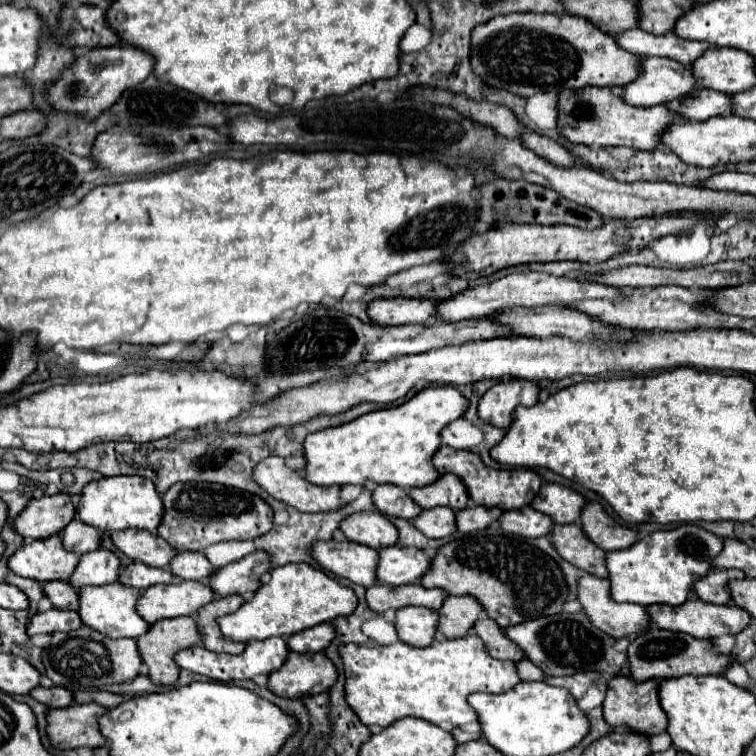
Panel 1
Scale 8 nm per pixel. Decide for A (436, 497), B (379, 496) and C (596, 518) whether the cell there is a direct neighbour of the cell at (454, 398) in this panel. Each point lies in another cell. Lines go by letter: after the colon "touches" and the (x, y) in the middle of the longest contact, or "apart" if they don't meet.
A: touches (425, 485)
B: touches (394, 484)
C: apart

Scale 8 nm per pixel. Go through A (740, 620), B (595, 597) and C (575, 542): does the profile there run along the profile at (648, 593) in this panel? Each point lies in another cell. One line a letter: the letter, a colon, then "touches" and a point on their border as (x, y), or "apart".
A: touches (669, 604)
B: touches (623, 601)
C: touches (606, 565)

